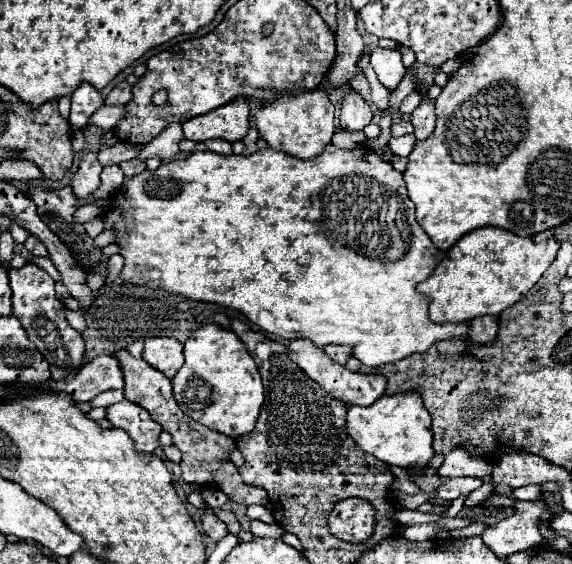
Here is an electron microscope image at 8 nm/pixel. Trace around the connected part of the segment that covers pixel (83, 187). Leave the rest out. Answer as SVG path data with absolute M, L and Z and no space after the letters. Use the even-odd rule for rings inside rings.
M94 152L84 154L78 170L72 176L72 184L70 184L72 192L78 198L90 200L92 192L100 186L100 172L102 172L102 164L98 162L98 156Z

